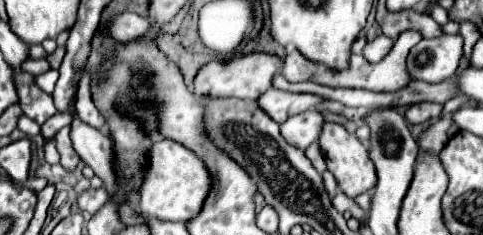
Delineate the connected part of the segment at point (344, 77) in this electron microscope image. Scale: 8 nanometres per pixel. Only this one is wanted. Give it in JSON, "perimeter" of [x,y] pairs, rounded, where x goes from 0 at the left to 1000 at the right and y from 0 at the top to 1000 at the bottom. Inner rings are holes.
{"perimeter":[[[839,128],[839,136],[826,145],[826,162],[814,187],[810,221],[785,272],[764,272],[752,238],[727,238],[718,289],[710,289],[710,298],[669,289],[652,323],[652,349],[669,357],[669,366],[685,366],[685,374],[756,374],[756,383],[768,383],[768,391],[814,391],[814,383],[826,383],[826,374],[834,374],[834,366],[843,366],[851,349],[851,323],[839,298],[839,247],[843,247],[847,213],[855,204],[855,179],[867,179],[872,162],[876,162],[872,136]]]}

